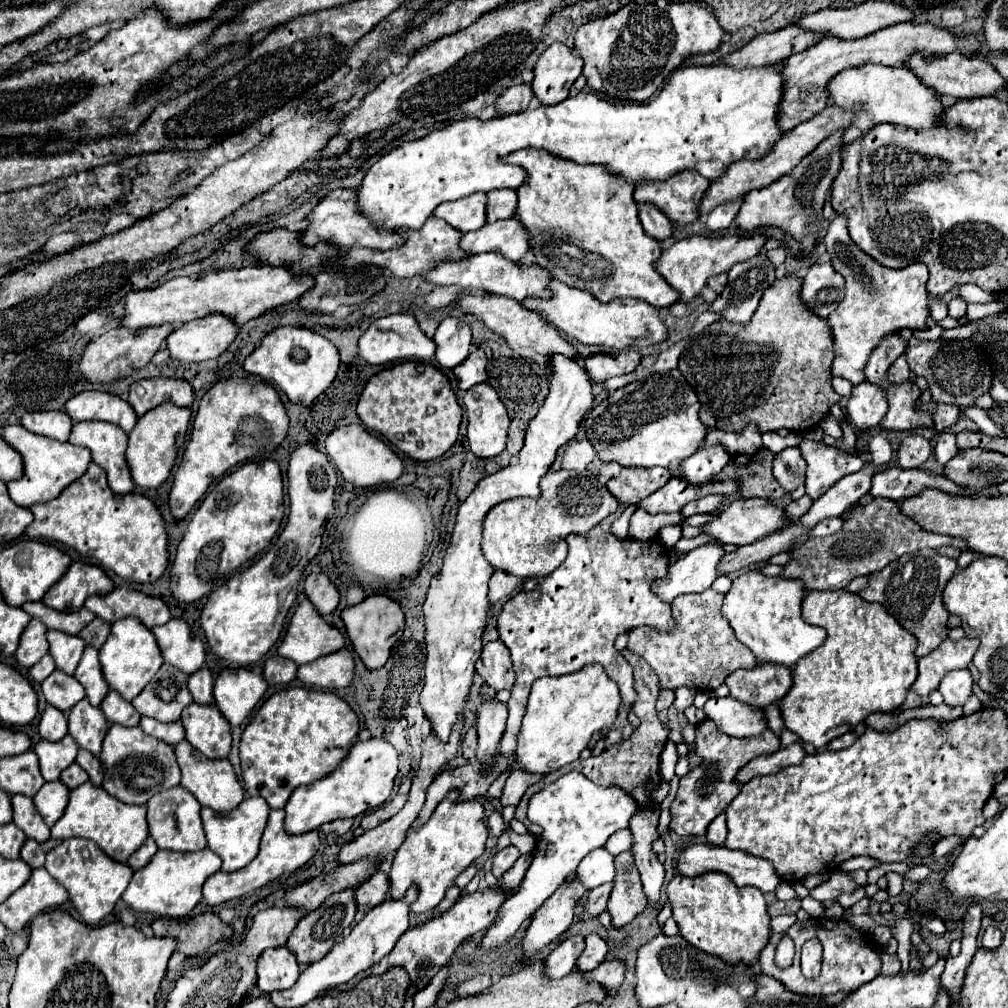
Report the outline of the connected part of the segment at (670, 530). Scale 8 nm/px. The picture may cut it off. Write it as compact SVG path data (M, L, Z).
M666 525L658 533L660 543L664 543L664 547L668 547L668 549L674 547L680 537L682 537L682 525Z

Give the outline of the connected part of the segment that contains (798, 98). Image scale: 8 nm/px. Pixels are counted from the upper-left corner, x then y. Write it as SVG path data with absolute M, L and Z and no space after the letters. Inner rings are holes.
M898 23L898 25L890 25L886 29L880 29L864 39L856 39L856 41L836 41L834 37L824 37L820 43L808 47L802 53L796 53L792 57L788 57L784 61L784 69L782 69L782 99L778 105L778 127L784 131L794 129L796 125L800 125L802 121L812 119L816 113L820 113L826 103L828 103L828 95L824 93L824 85L828 85L828 81L840 73L840 69L850 69L850 67L862 67L866 63L880 63L880 65L902 65L912 53L920 51L924 55L946 55L950 51L962 51L964 55L972 55L978 49L978 43L974 37L966 37L960 39L956 35L952 35L946 29L938 29L932 23Z

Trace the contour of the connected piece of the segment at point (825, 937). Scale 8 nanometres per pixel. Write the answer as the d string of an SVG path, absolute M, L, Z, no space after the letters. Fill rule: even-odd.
M810 919L810 921L796 921L788 931L786 935L794 941L796 945L796 957L794 957L794 963L786 969L780 969L774 965L774 951L780 943L780 939L784 935L780 933L774 933L768 941L768 945L762 949L760 953L760 967L766 975L772 975L774 979L782 981L790 991L794 993L802 993L802 995L834 995L838 991L856 991L860 985L872 981L876 975L880 975L880 957L876 953L876 947L872 945L872 941L868 941L864 937L864 933L860 933L856 927L852 927L850 923L846 921L830 921L830 919ZM812 937L818 937L822 947L824 947L824 965L822 965L822 971L818 975L818 979L806 979L800 971L800 947L812 939Z

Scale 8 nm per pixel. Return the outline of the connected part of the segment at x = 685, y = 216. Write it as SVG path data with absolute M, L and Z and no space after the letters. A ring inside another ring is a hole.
M682 171L666 181L640 181L634 191L636 203L656 205L674 223L698 219L698 203L710 181L696 171Z

